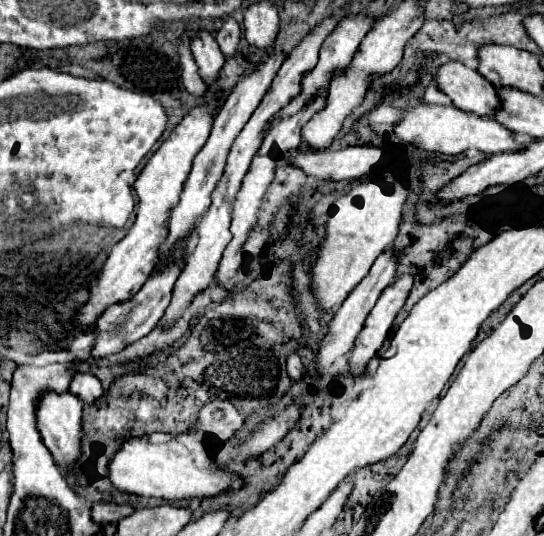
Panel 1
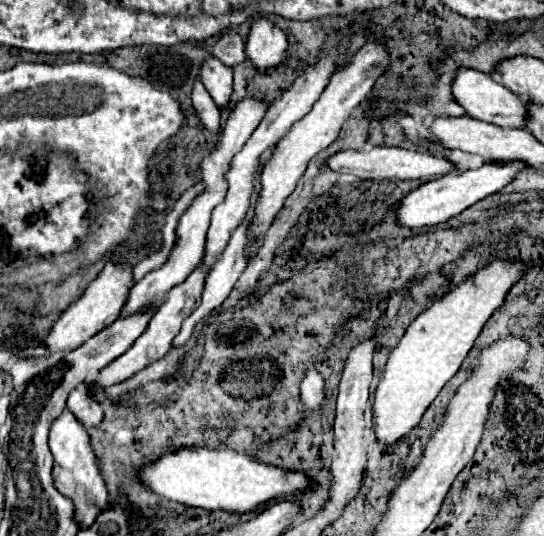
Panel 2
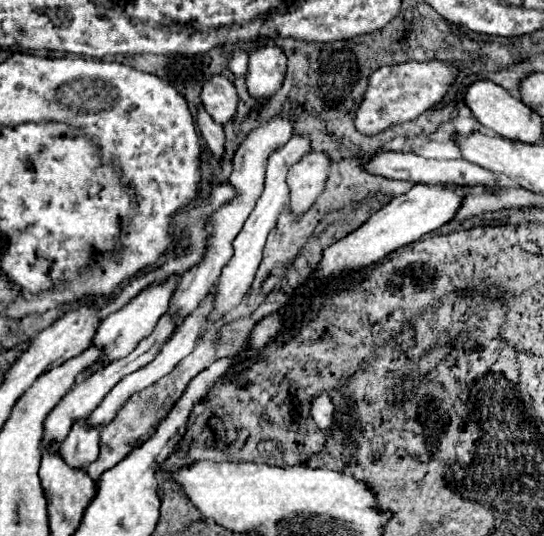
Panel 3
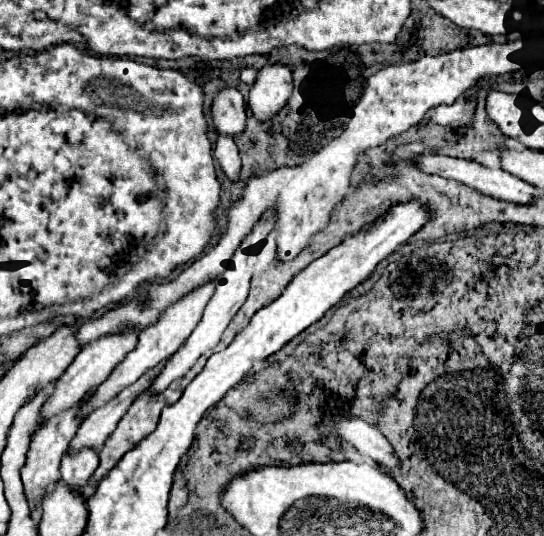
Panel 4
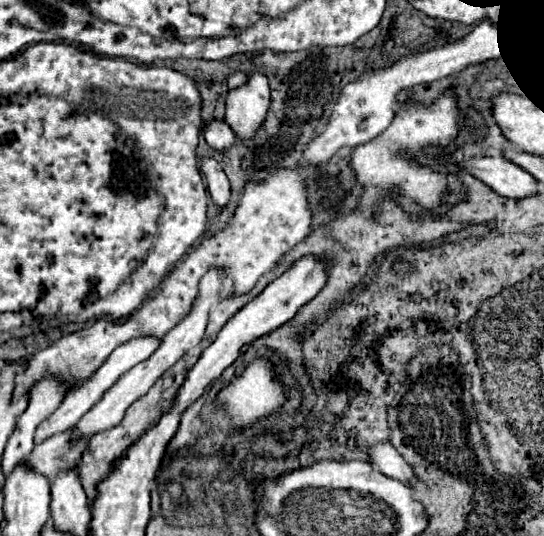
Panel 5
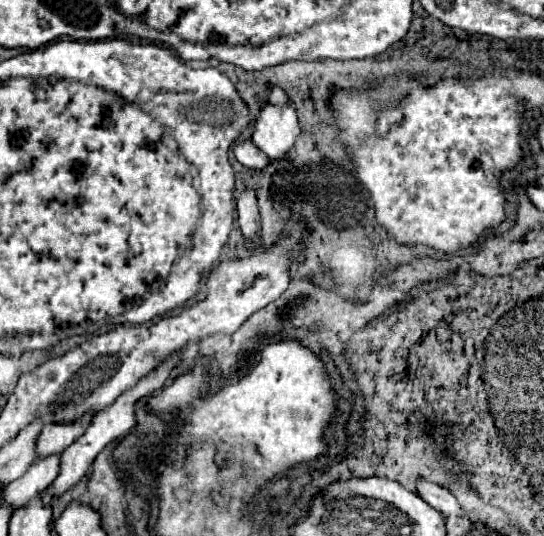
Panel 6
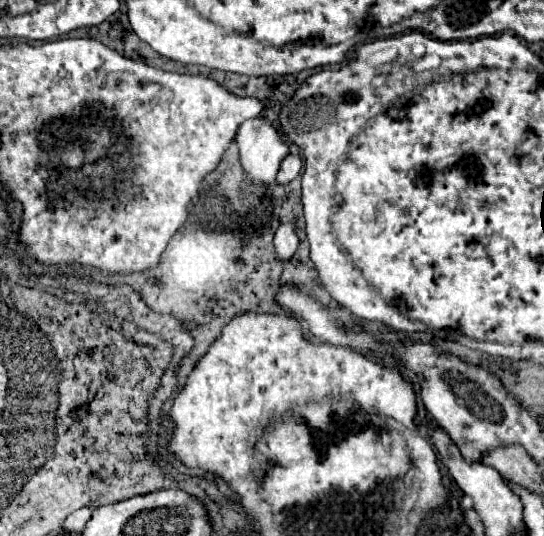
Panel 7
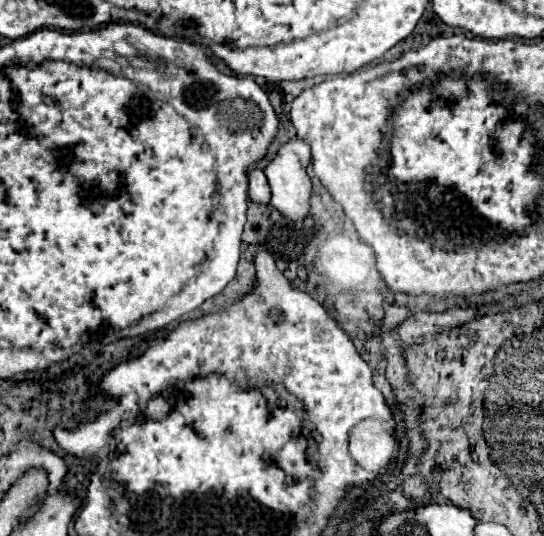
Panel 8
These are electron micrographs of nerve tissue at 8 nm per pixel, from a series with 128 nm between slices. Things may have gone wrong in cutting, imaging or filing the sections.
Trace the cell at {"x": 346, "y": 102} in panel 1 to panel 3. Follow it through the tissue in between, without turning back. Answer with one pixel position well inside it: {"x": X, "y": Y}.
{"x": 235, "y": 278}

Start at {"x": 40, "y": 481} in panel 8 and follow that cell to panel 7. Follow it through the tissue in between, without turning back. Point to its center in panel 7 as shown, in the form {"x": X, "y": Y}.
{"x": 514, "y": 466}

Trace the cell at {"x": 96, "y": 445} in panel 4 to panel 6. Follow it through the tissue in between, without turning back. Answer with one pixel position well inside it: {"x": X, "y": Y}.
{"x": 41, "y": 474}

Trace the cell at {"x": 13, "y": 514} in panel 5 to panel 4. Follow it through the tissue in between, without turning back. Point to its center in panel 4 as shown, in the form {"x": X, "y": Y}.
{"x": 42, "y": 472}

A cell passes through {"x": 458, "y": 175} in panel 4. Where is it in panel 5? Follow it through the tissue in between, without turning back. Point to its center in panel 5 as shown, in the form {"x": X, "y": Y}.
{"x": 508, "y": 180}

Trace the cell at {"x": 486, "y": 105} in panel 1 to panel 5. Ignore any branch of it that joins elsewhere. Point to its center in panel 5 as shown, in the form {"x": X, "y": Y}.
{"x": 537, "y": 131}

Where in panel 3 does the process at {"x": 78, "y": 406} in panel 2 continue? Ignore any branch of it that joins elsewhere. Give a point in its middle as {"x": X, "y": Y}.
{"x": 82, "y": 445}

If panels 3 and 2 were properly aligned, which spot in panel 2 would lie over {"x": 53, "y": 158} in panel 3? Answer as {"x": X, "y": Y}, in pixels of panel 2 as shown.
{"x": 57, "y": 156}

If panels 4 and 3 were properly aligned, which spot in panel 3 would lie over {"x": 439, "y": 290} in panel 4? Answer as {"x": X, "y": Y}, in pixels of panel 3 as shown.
{"x": 434, "y": 293}

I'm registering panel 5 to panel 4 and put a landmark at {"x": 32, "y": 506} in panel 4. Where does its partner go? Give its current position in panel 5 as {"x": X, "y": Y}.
{"x": 20, "y": 509}

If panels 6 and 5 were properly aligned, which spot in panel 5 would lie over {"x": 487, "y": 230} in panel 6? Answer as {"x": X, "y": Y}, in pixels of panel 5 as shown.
{"x": 466, "y": 218}

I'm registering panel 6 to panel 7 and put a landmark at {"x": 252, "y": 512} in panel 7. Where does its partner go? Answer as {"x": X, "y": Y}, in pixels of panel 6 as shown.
{"x": 291, "y": 512}

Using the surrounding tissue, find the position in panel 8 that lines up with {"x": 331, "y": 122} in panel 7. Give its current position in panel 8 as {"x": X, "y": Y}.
{"x": 212, "y": 122}

